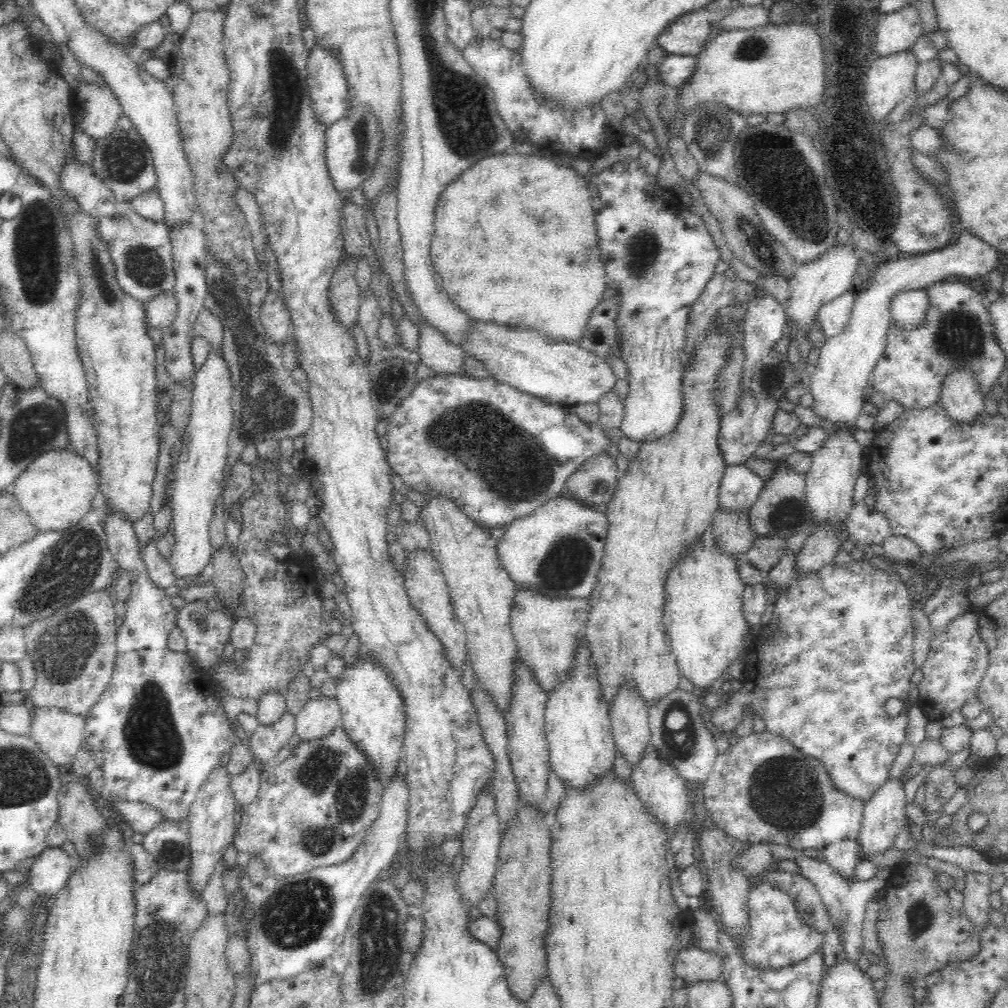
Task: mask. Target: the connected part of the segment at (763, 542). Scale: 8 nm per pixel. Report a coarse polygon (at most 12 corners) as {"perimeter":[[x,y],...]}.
{"perimeter":[[760,535],[743,559],[768,572],[788,549],[787,539]]}

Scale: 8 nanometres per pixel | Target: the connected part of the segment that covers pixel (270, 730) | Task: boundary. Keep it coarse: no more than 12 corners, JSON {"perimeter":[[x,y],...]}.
{"perimeter":[[286,709],[274,724],[259,724],[248,742],[268,768],[295,734]]}

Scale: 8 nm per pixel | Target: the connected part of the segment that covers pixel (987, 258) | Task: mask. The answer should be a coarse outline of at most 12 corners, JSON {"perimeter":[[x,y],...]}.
{"perimeter":[[972,229],[956,244],[884,258],[845,330],[826,336],[811,409],[856,421],[881,358],[889,304],[946,276],[988,275],[998,252]]}

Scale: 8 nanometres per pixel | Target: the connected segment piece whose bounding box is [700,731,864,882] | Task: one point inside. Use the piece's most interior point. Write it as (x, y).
(762, 790)

